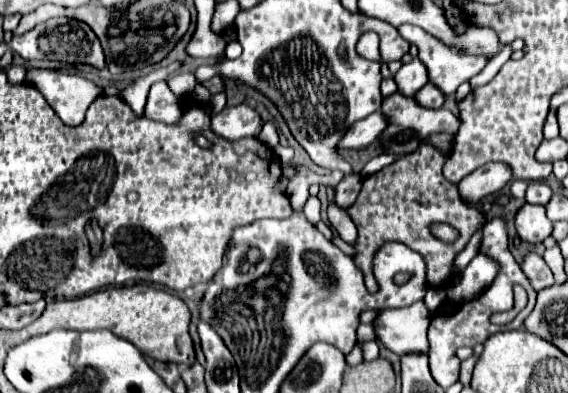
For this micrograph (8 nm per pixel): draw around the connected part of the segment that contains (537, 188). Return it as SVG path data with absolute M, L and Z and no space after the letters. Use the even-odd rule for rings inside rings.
M528 182L526 200L530 204L548 204L550 196L552 196L552 190L546 182Z

